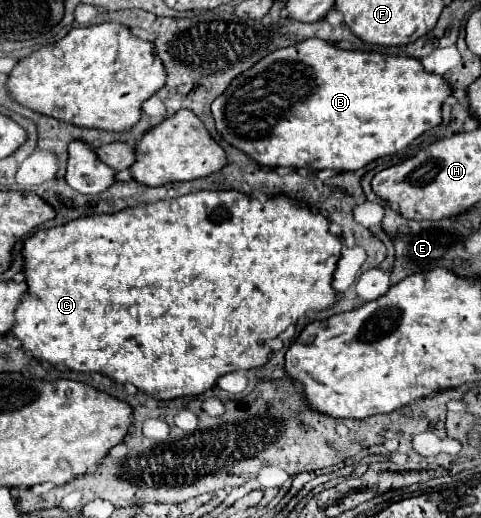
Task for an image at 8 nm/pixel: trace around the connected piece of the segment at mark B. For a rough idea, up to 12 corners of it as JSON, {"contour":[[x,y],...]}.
{"contour":[[313,37],[213,101],[261,165],[357,171],[441,123],[419,59]]}

